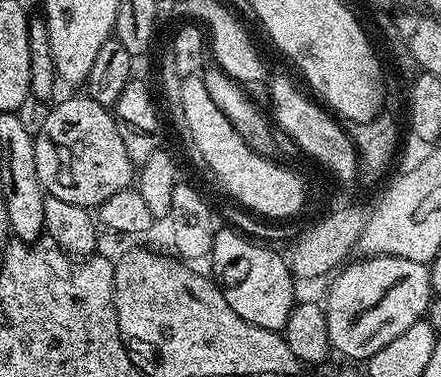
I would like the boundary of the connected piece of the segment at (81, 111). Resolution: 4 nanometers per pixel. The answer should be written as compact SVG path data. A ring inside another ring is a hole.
M85 94L70 96L63 102L62 120L56 120L50 114L46 117L44 126L34 137L34 149L36 174L40 174L46 195L60 198L60 202L72 202L87 210L97 209L112 194L131 187L136 176L136 165L128 158L128 150L124 150L124 138L120 138L120 130L116 130L111 109L100 106L100 102L91 100Z

